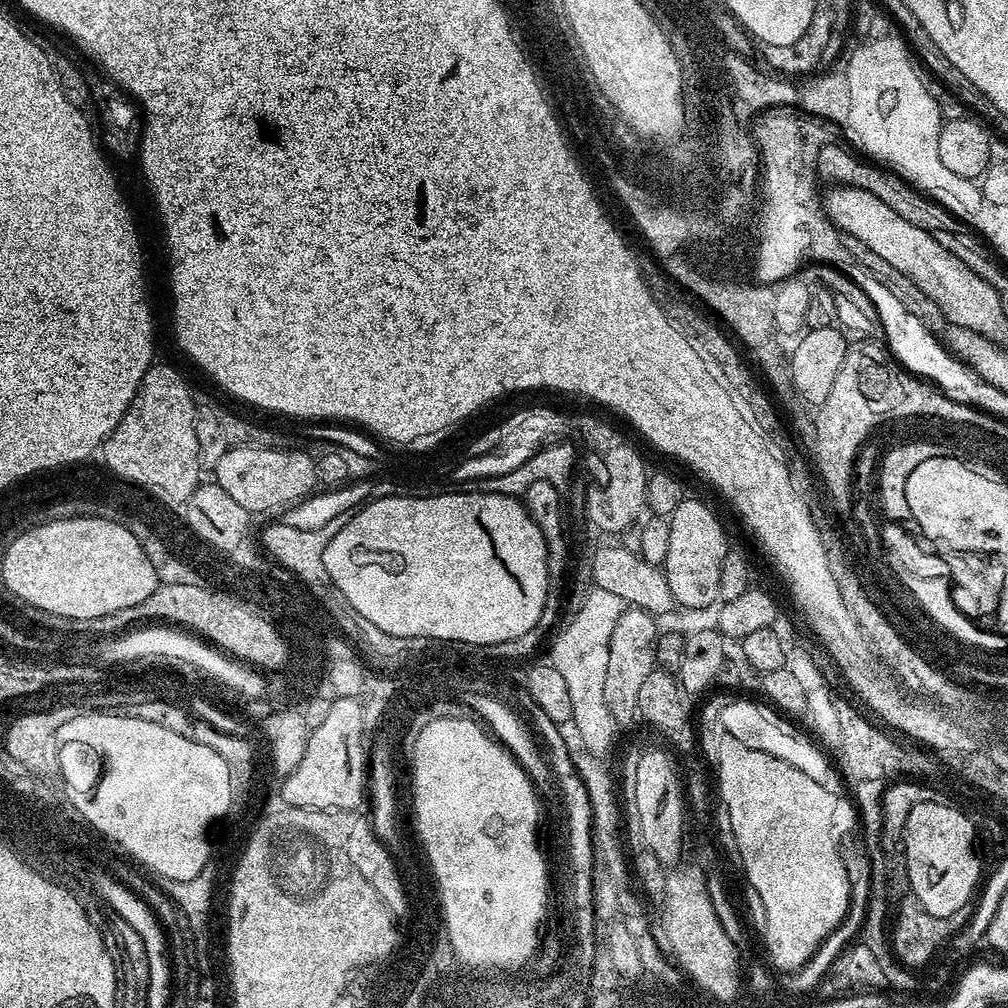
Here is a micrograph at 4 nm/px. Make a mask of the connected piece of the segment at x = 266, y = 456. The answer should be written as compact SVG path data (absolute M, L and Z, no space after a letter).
M229 447L226 454L218 461L218 466L214 470L214 480L238 502L248 513L272 512L283 509L285 506L293 505L305 497L313 495L317 487L316 482L316 462L309 456L307 451L292 452L291 447L287 448L259 448L259 447Z

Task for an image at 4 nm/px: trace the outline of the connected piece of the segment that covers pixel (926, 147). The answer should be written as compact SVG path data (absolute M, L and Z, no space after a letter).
M896 34L857 44L848 60L848 69L842 72L852 112L851 128L842 132L845 141L857 153L891 170L917 192L936 201L949 217L972 221L986 203L984 189L977 181L952 173L938 158L940 104L924 85L909 45Z

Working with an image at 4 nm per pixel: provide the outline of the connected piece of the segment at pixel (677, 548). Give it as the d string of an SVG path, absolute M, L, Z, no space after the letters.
M685 498L667 517L670 530L670 551L662 566L666 582L675 603L680 608L708 608L720 600L718 578L722 574L722 562L730 551L728 536L720 525L720 520L700 500Z

